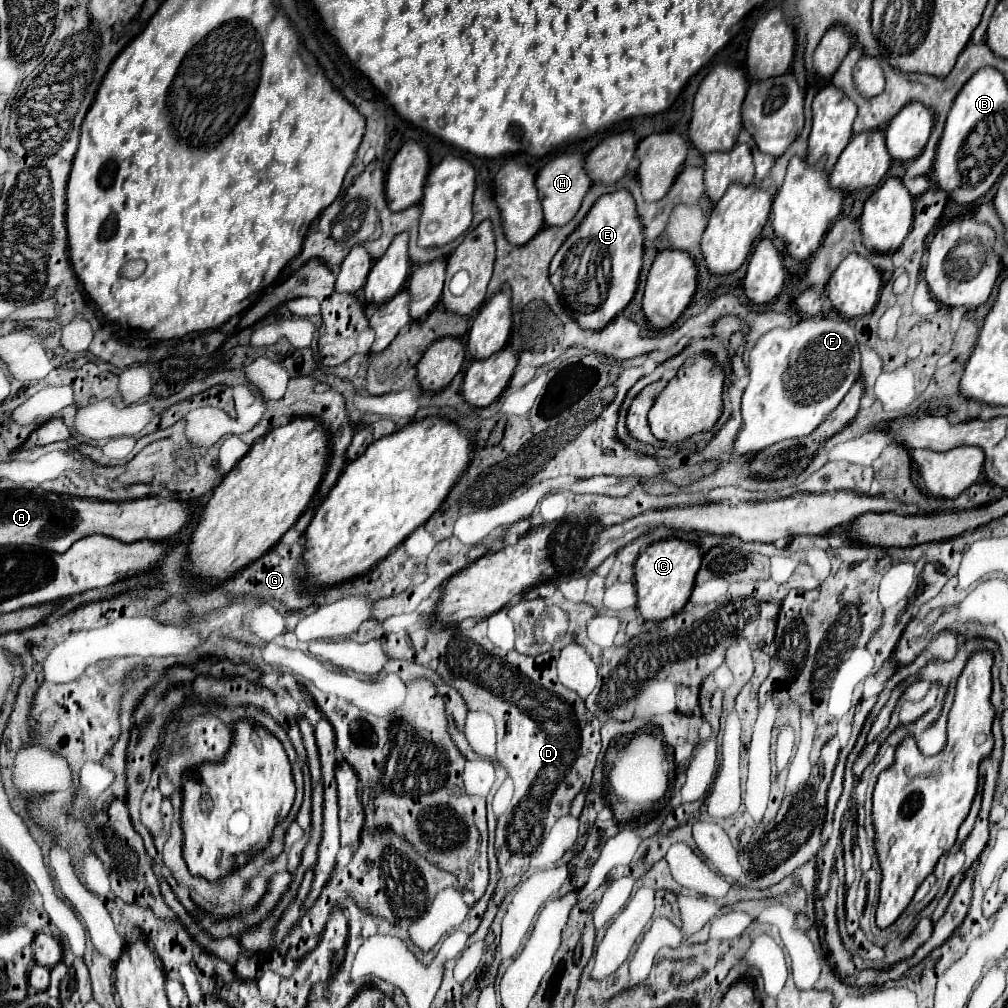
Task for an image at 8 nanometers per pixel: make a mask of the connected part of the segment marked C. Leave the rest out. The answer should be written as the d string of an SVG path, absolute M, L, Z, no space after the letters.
M664 539L658 543L652 543L636 561L634 567L634 585L638 593L638 613L646 621L662 621L686 605L690 599L690 593L694 589L694 579L700 569L700 549L688 541L680 539Z

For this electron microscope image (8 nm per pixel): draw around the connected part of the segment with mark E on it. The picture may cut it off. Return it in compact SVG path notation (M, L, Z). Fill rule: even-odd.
M620 189L616 193L602 195L590 209L588 217L580 223L580 227L558 249L550 265L550 281L558 291L564 311L580 327L588 331L600 331L610 323L610 319L616 319L624 311L624 307L632 301L642 271L642 253L644 253L642 241L644 241L644 233L642 233L640 217L636 213L636 203L628 191Z

